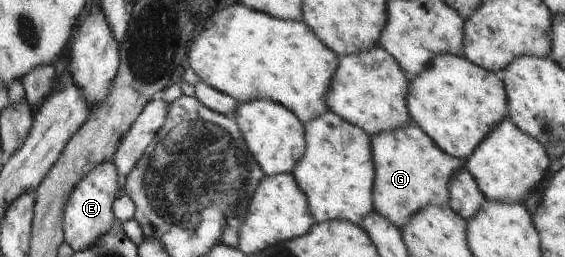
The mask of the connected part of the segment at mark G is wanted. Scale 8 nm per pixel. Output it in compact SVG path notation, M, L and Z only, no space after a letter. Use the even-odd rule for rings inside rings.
M417 125L371 135L371 151L375 166L373 210L400 230L413 215L428 205L446 207L449 204L449 182L465 161L446 154Z

